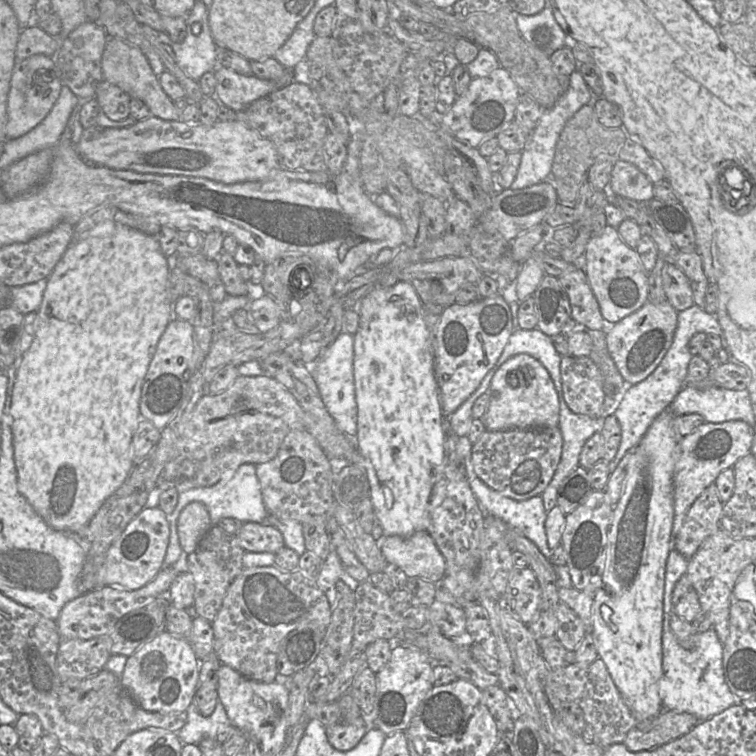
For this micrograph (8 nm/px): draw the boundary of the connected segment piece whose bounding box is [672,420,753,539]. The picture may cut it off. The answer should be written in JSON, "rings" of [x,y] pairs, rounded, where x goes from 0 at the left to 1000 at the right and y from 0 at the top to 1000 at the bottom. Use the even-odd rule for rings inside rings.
{"rings":[[[980,556],[955,560],[933,558],[913,574],[897,579],[892,598],[889,713],[898,705],[911,672],[931,647],[944,640],[956,622],[968,619],[978,607],[992,599],[996,567]]]}

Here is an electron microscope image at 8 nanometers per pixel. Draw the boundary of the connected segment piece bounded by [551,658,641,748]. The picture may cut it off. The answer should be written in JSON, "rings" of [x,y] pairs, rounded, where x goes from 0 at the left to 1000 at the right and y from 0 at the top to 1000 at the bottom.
{"rings":[[[790,870],[782,880],[767,882],[763,877],[745,881],[739,885],[729,885],[730,914],[741,930],[762,930],[771,939],[774,954],[786,968],[786,981],[798,989],[813,983],[824,983],[829,970],[845,959],[848,954],[837,944],[827,930],[824,922],[812,905],[799,876]]]}

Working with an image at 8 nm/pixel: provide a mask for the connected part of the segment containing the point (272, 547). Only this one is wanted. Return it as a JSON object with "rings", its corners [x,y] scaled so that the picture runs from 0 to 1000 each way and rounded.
{"rings":[[[324,690],[311,709],[315,721],[327,730],[365,733],[377,724],[373,705],[352,690]]]}

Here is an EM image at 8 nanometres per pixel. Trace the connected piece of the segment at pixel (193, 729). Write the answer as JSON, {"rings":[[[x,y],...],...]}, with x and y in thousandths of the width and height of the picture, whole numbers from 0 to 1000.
{"rings":[[[257,922],[246,942],[247,954],[234,968],[242,984],[262,985],[271,975],[286,976],[288,966],[294,960],[304,958],[299,939],[291,926],[287,927],[284,939],[275,948],[270,948],[263,943]]]}

